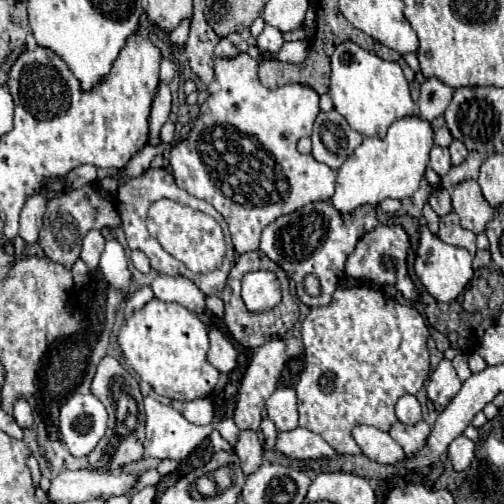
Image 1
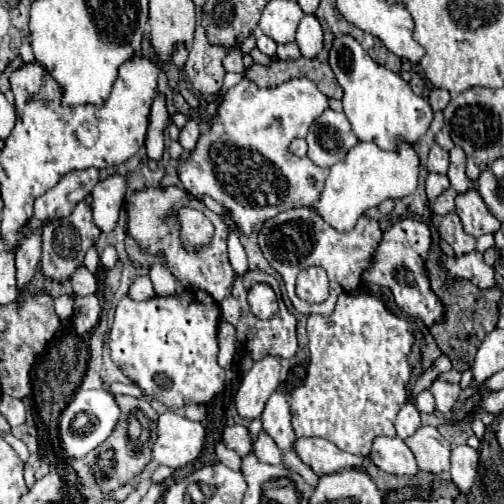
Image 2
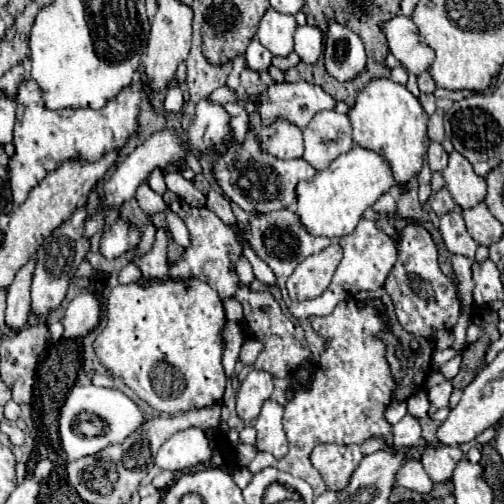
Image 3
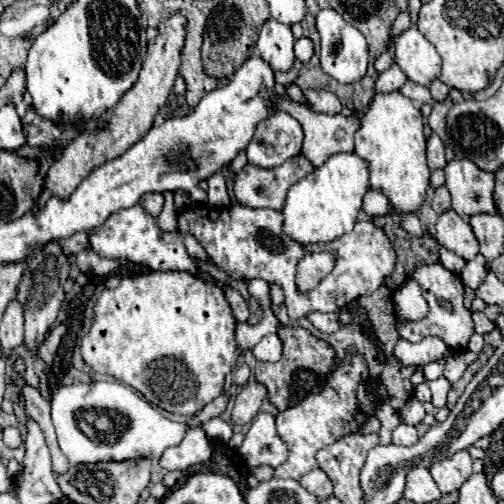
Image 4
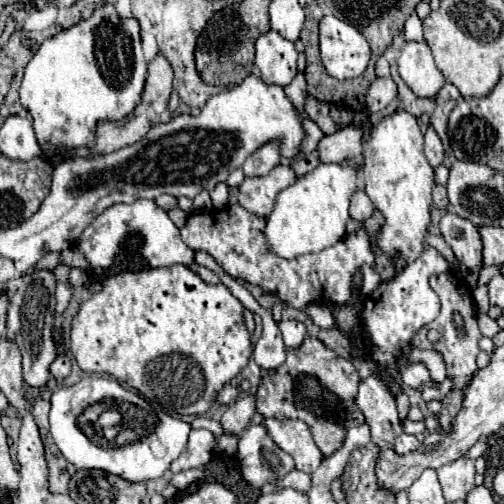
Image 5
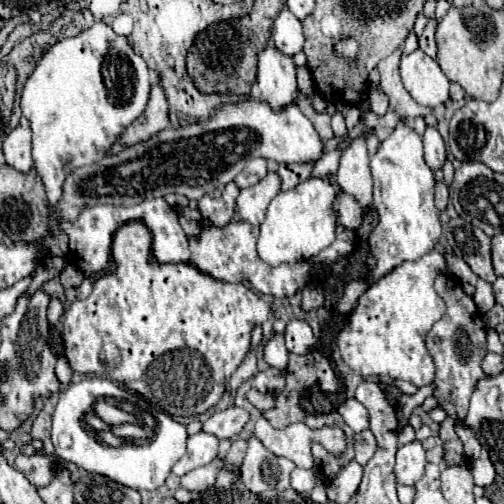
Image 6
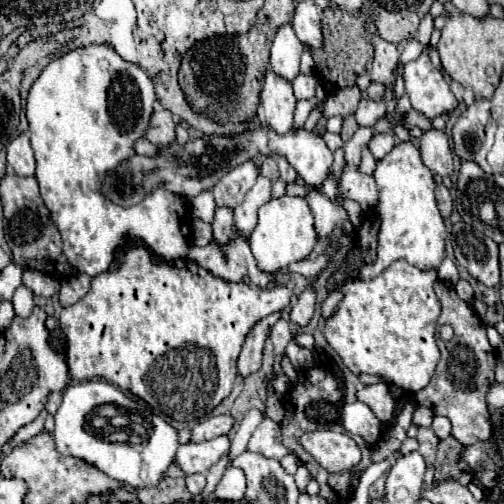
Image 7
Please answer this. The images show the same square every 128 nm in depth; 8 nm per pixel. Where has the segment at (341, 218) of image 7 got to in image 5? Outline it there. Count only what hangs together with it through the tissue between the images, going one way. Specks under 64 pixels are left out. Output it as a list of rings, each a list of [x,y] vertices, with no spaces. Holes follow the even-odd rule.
[[[358,190],[356,196],[352,198],[350,216],[352,216],[354,220],[358,220],[358,222],[364,222],[364,220],[368,220],[368,218],[372,216],[372,212],[374,212],[372,200],[368,198],[368,194],[366,194],[364,190]]]

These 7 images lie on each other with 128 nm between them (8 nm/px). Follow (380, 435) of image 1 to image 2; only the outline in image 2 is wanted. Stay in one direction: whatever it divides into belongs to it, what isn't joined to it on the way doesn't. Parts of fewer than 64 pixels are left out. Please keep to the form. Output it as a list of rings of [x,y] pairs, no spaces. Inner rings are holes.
[[[376,436],[372,442],[370,460],[384,472],[396,476],[414,476],[418,472],[414,454],[410,448],[396,436]]]

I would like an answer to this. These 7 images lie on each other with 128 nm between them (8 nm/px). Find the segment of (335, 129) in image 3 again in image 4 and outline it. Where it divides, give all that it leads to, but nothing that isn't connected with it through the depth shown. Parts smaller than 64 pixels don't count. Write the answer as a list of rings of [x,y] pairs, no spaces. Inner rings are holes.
[[[274,96],[274,106],[288,112],[290,116],[294,116],[302,128],[304,128],[304,148],[302,148],[302,154],[306,160],[310,160],[310,164],[314,168],[322,166],[330,156],[334,154],[340,154],[340,152],[352,152],[354,150],[354,132],[358,128],[358,118],[346,118],[342,114],[316,114],[316,112],[308,112],[306,106],[290,100],[290,98],[284,98],[284,96]],[[342,128],[346,134],[342,140],[336,138],[336,130]]]

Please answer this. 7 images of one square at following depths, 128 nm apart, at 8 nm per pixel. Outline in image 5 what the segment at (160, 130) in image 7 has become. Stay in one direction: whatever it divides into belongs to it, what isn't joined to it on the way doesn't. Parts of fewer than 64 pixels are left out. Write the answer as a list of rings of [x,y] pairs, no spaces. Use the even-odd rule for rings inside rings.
[[[156,54],[154,60],[150,60],[150,64],[148,64],[148,76],[146,76],[146,84],[144,84],[144,90],[142,90],[140,104],[122,122],[100,122],[98,124],[96,142],[94,142],[94,146],[90,146],[92,156],[104,156],[104,154],[116,152],[124,146],[130,146],[130,144],[142,140],[152,126],[160,124],[160,116],[166,110],[166,104],[168,104],[168,98],[170,98],[170,92],[172,92],[172,80],[174,80],[172,66],[168,64],[168,60],[162,54]]]

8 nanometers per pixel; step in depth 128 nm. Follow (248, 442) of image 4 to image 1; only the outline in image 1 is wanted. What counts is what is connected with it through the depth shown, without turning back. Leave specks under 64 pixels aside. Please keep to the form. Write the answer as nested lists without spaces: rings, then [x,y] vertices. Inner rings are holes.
[[[278,388],[266,400],[268,416],[278,430],[292,430],[298,426],[298,398],[294,388]]]

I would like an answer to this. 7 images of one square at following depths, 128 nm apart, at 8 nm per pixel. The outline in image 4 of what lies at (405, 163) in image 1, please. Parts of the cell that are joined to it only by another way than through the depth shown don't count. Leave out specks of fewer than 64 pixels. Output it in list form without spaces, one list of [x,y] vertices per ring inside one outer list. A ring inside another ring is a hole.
[[[354,152],[334,154],[324,166],[314,168],[312,174],[304,176],[288,190],[288,198],[282,208],[284,232],[294,240],[300,240],[300,244],[326,244],[352,232],[356,216],[362,210],[362,198],[370,188],[368,176],[368,162]]]

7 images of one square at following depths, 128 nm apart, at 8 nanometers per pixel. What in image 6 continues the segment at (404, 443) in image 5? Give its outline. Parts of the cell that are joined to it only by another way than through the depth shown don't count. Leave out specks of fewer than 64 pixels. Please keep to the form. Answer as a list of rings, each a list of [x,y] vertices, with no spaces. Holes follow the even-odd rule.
[[[414,440],[398,448],[396,466],[394,466],[398,482],[414,486],[416,480],[420,480],[420,476],[424,474],[424,466],[426,466],[426,454],[420,442]]]

